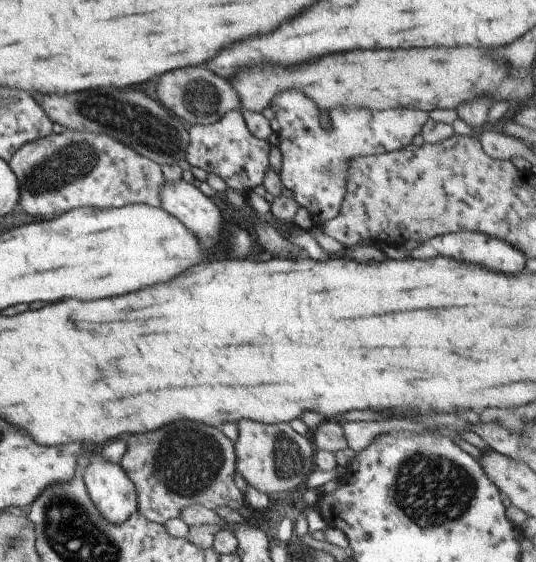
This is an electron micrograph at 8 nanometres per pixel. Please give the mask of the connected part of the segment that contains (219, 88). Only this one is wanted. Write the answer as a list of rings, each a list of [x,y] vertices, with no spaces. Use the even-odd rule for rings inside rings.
[[[184,67],[160,75],[156,85],[156,97],[172,115],[183,120],[187,126],[209,124],[228,111],[242,110],[234,89],[224,79],[214,77],[204,67]]]

